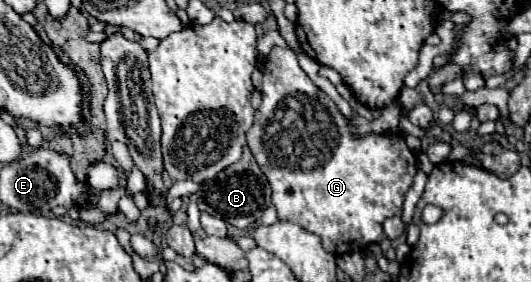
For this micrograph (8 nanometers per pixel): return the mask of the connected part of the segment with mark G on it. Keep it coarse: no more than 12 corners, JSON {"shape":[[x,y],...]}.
{"shape":[[274,46],[246,132],[280,220],[334,254],[402,214],[418,160],[354,136]]}

